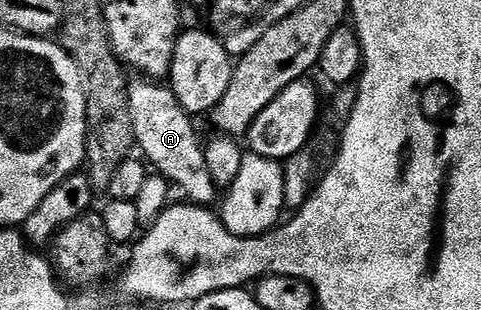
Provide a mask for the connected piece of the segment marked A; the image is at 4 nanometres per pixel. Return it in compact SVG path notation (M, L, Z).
M149 79L136 80L128 84L127 95L135 142L141 155L160 176L168 178L170 184L180 185L188 202L212 206L219 189L207 170L204 146L197 137L192 116L179 103L172 88Z

